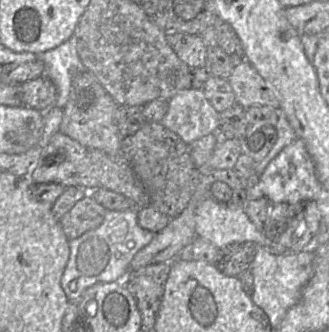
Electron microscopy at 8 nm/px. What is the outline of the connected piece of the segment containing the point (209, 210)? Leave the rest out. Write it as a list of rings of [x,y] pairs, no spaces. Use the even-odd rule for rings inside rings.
[[[203,199],[196,208],[195,231],[197,237],[209,241],[217,248],[235,242],[253,242],[257,246],[272,248],[271,240],[255,227],[243,207],[221,207],[210,199]]]

